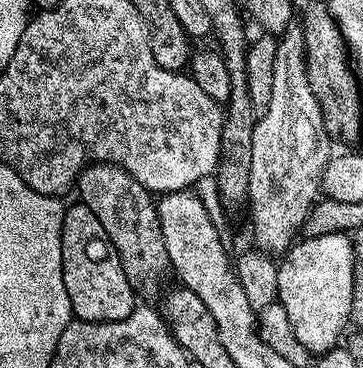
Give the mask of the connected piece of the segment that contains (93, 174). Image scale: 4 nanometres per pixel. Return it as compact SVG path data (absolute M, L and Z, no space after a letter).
M95 163L83 170L77 178L78 200L97 219L101 219L101 227L105 227L105 235L117 247L117 255L121 259L121 267L125 267L125 275L132 289L151 293L159 285L159 277L163 277L172 268L171 259L165 249L165 239L159 226L157 201L148 193L137 179L133 179L118 165Z

